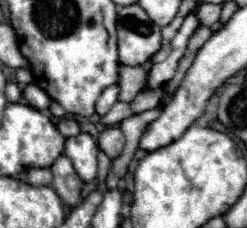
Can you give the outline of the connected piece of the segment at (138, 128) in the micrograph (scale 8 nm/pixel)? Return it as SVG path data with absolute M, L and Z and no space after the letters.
M158 106L158 108L152 108L152 110L148 110L148 112L142 112L142 114L134 114L134 116L130 116L130 118L126 118L126 120L120 122L120 128L122 128L124 136L126 136L126 146L124 146L124 152L122 152L116 160L112 160L112 172L114 172L118 178L124 178L126 172L128 172L128 170L118 170L118 162L120 162L124 168L130 164L130 160L134 158L134 152L136 152L136 148L138 148L138 142L140 142L140 136L142 136L142 132L144 132L144 128L146 128L152 120L156 120L158 114L160 114L160 106Z

